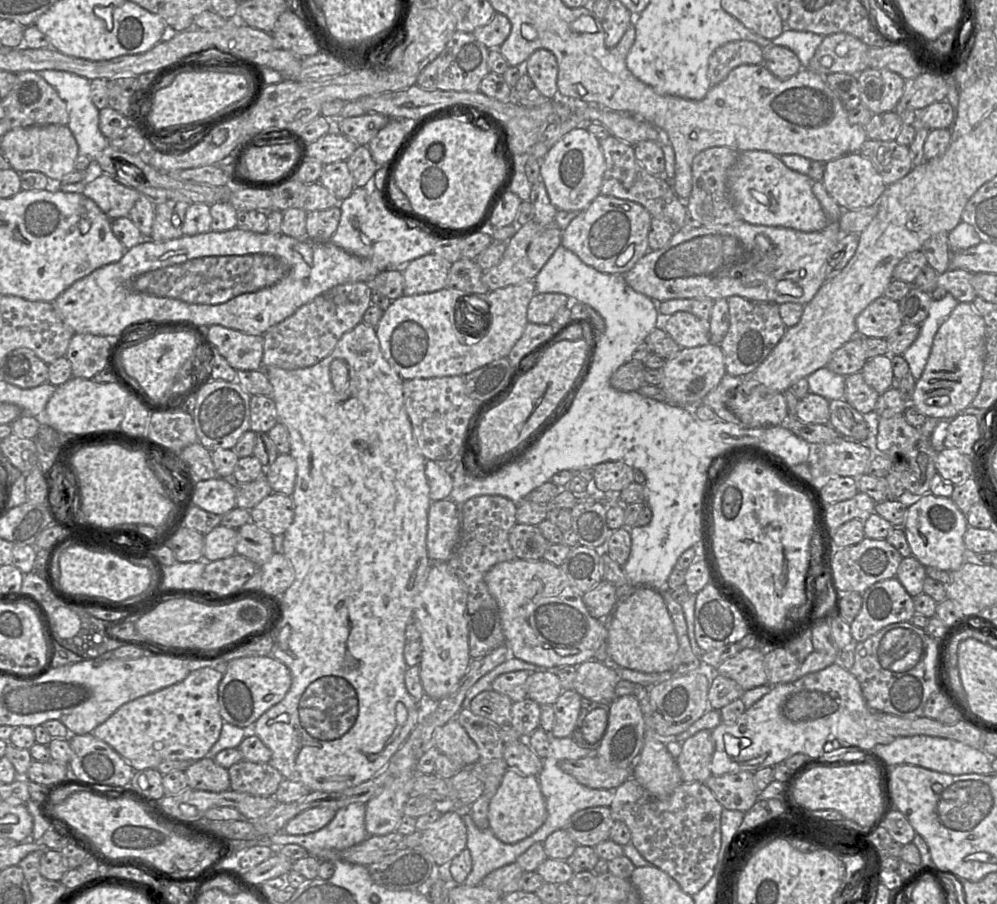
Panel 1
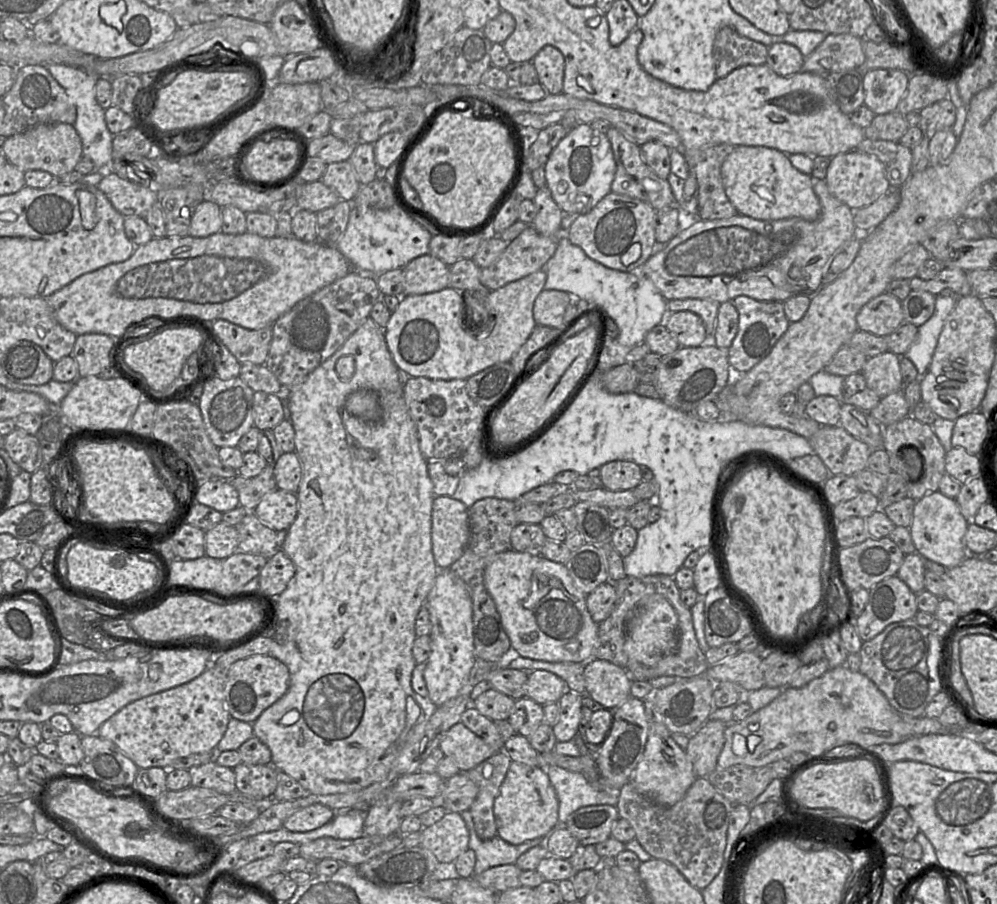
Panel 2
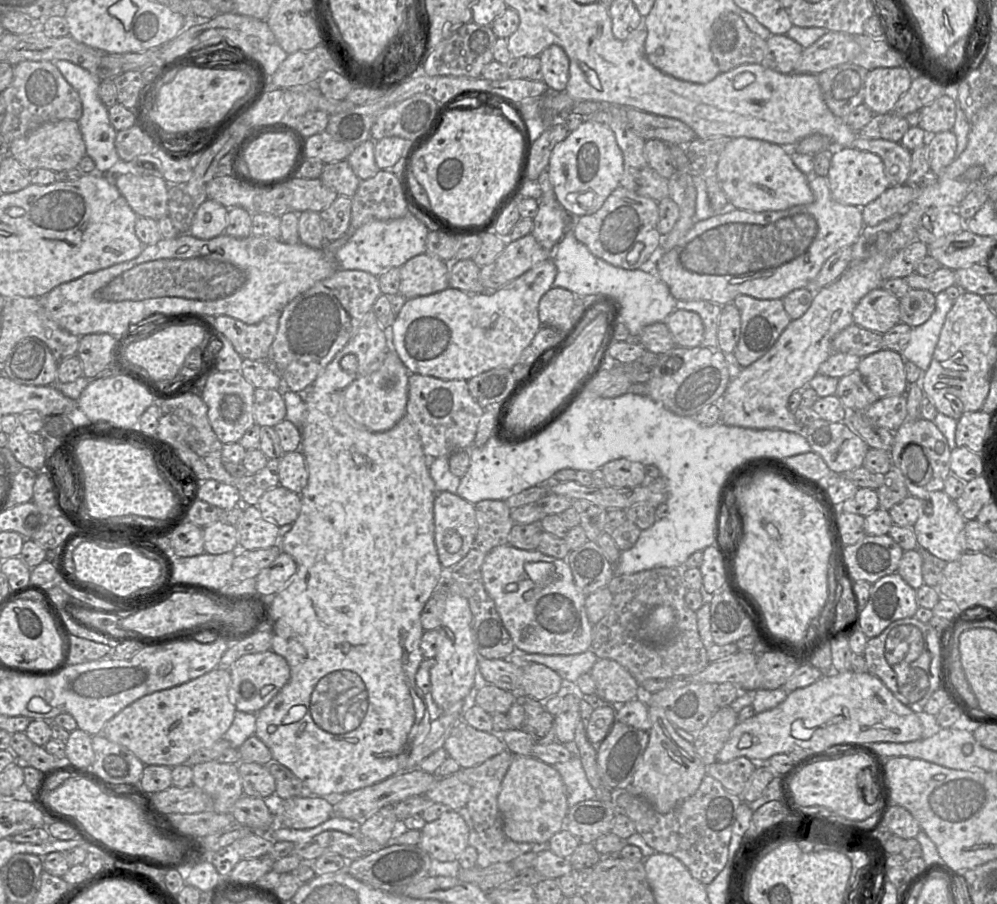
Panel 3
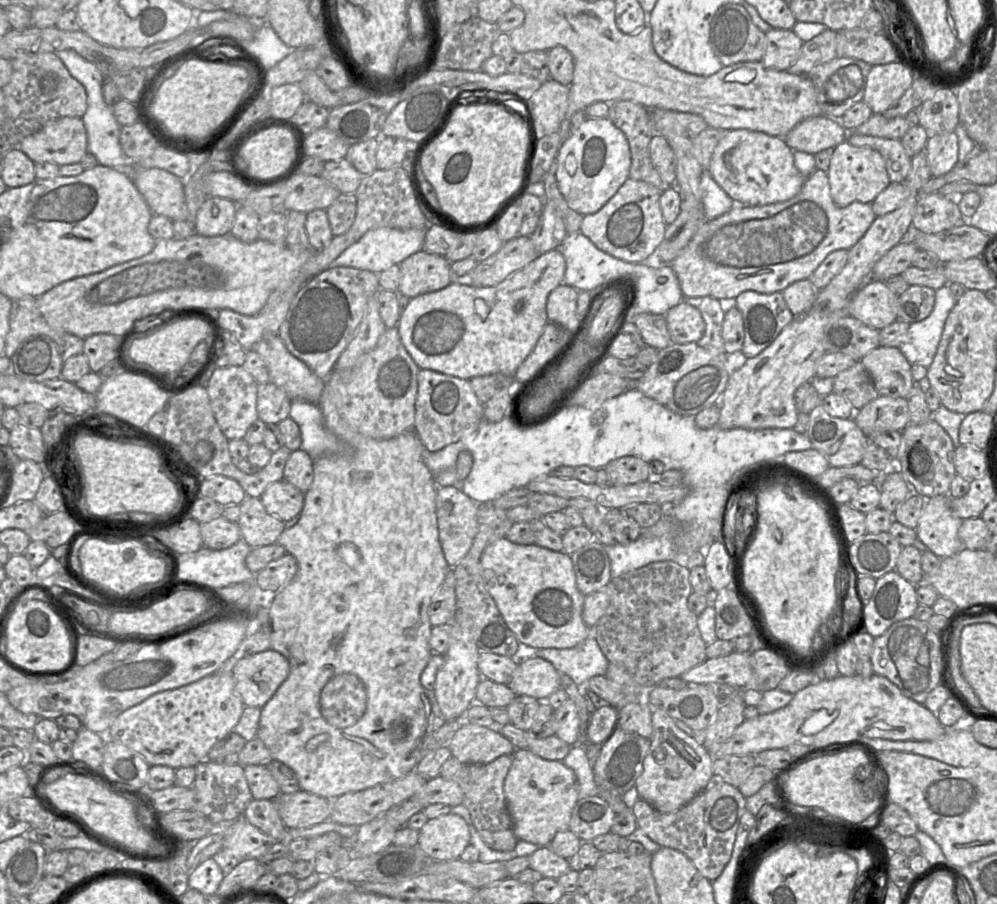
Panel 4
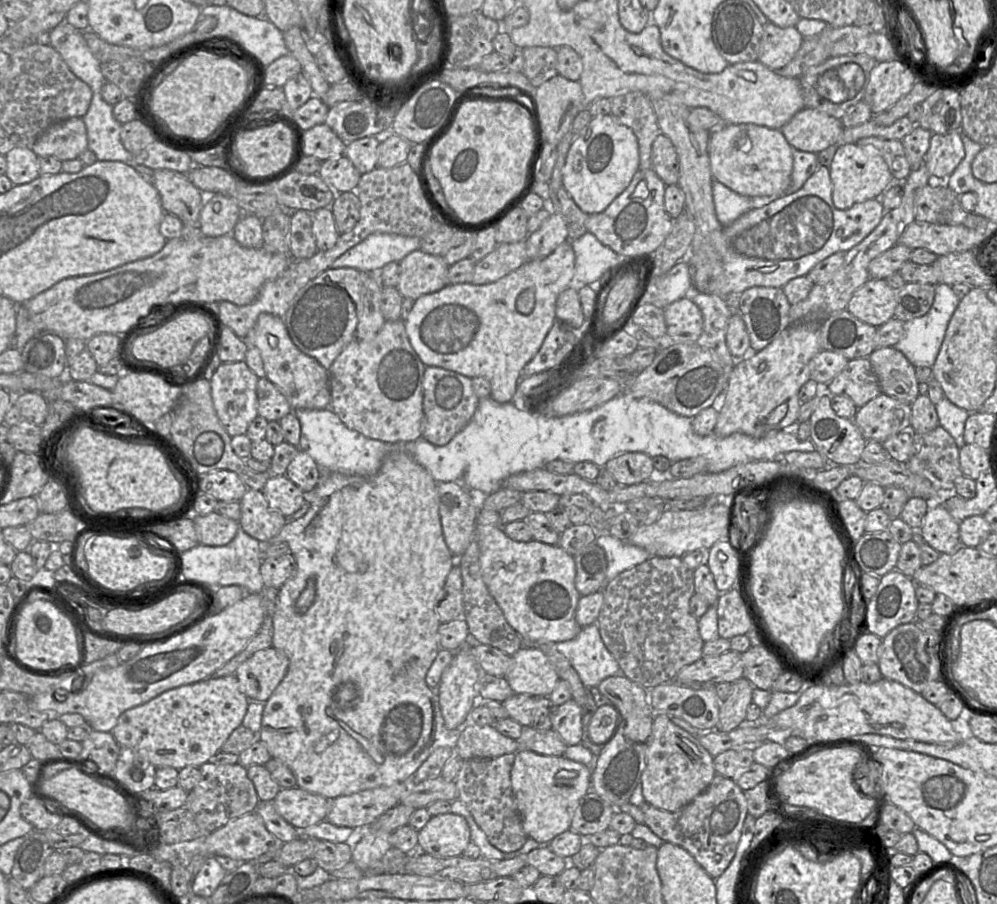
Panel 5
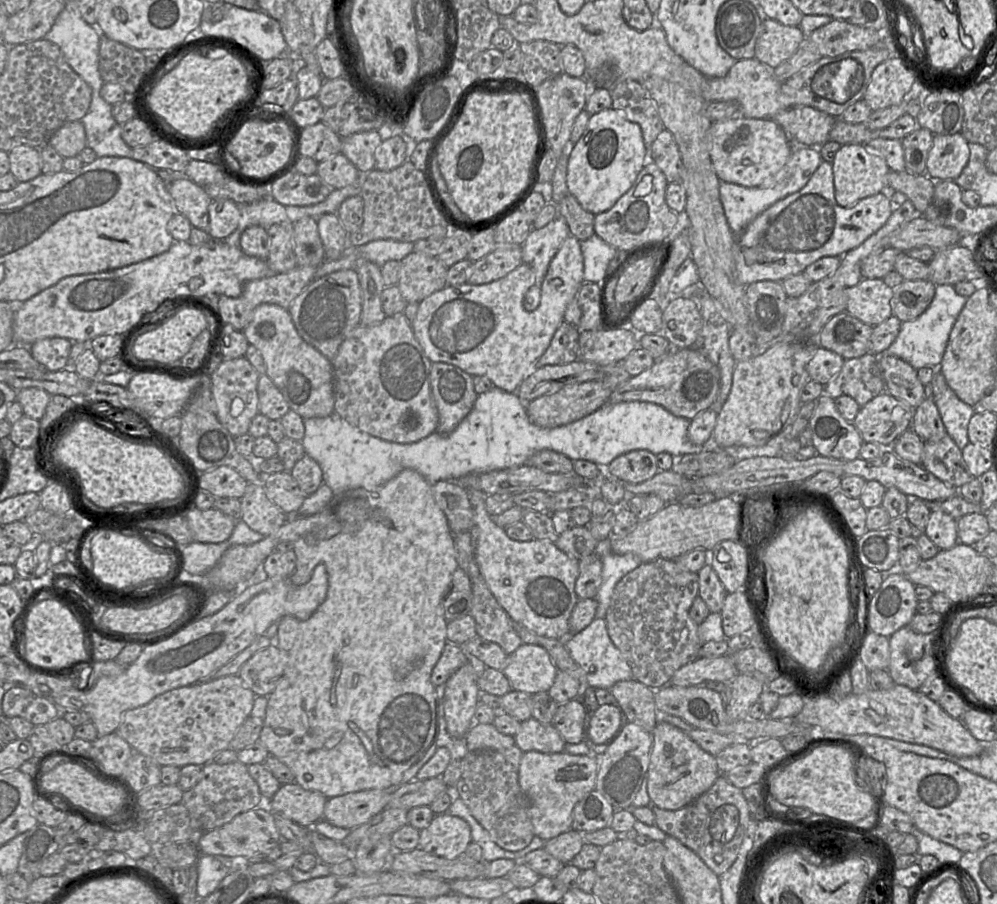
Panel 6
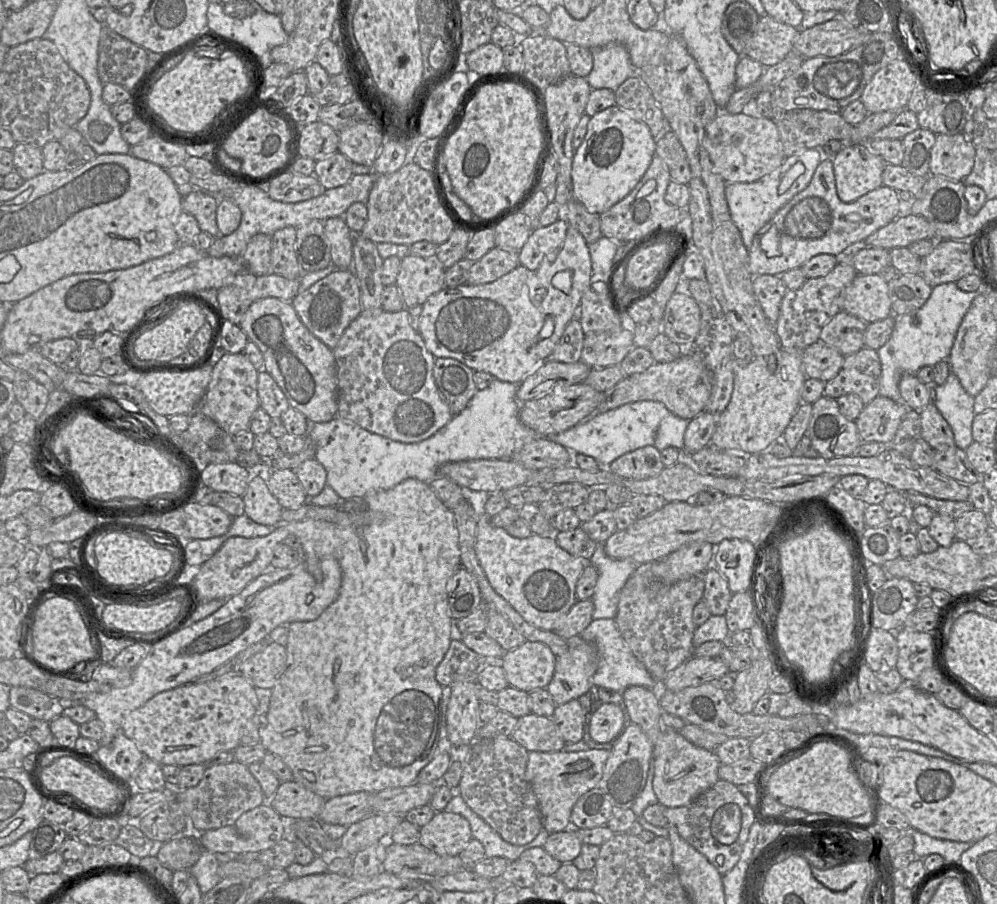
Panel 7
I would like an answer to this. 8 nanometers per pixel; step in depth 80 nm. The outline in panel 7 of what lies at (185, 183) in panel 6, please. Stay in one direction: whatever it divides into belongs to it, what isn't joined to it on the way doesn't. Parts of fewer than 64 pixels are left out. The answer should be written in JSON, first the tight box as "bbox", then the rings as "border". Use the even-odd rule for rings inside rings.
{"bbox":[183,191,220,237],"border":[[[192,191],[183,197],[183,211],[192,215],[198,222],[202,232],[219,237],[220,231],[216,223],[216,211],[219,199],[201,191]]]}

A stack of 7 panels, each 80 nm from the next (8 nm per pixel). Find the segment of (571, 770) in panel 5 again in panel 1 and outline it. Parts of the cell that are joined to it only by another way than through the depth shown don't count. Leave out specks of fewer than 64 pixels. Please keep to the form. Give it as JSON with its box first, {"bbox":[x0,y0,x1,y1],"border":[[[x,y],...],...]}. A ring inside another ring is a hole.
{"bbox":[488,769,547,844],"border":[[[507,769],[497,792],[488,806],[489,828],[505,844],[515,844],[538,830],[547,817],[545,799],[541,793],[538,777],[525,776]]]}

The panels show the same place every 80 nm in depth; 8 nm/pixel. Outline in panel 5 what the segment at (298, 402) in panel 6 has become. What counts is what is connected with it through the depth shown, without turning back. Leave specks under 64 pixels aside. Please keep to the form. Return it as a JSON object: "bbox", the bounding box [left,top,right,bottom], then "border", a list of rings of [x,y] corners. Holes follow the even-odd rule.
{"bbox":[245,313,330,410],"border":[[[261,313],[245,339],[261,354],[266,377],[286,397],[293,410],[321,410],[330,407],[329,371],[315,358],[304,354],[291,340],[283,317]]]}

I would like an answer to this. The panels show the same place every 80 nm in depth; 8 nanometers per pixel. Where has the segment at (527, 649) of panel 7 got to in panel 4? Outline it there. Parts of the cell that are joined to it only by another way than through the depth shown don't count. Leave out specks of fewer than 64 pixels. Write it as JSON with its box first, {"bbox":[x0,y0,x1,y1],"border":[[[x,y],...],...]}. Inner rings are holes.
{"bbox":[508,657,560,701],"border":[[[534,657],[517,664],[508,684],[516,695],[547,701],[560,686],[560,673],[545,659]]]}

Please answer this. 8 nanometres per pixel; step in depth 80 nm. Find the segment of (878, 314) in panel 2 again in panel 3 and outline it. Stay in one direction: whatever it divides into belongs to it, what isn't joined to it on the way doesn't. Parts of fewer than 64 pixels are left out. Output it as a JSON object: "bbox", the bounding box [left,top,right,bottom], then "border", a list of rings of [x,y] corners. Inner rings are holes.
{"bbox":[853,286,900,334],"border":[[[882,286],[870,291],[853,311],[854,324],[885,334],[900,322],[900,301]]]}

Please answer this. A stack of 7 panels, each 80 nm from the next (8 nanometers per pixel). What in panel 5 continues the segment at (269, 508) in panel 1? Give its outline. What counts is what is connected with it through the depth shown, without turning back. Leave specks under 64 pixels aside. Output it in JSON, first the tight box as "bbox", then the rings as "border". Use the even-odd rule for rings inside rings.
{"bbox":[262,475,307,517],"border":[[[286,475],[271,477],[262,492],[269,506],[285,517],[291,517],[307,501],[307,494]]]}

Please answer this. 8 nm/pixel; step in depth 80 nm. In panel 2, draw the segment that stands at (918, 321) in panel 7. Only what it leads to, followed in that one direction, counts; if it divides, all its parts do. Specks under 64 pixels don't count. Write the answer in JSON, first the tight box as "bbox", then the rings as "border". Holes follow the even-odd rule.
{"bbox":[904,295,957,377],"border":[[[936,295],[933,315],[918,327],[916,339],[904,355],[913,362],[920,377],[928,370],[940,333],[956,301],[957,298]]]}

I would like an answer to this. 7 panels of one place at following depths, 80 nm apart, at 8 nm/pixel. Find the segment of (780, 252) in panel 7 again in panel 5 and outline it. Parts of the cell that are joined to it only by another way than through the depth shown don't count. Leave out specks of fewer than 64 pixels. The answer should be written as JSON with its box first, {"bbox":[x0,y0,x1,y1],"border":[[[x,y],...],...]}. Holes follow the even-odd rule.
{"bbox":[693,165,885,297],"border":[[[820,165],[795,192],[786,192],[765,205],[753,208],[729,226],[723,227],[716,241],[716,250],[723,263],[723,273],[709,277],[693,270],[693,290],[726,297],[729,294],[741,294],[755,286],[782,288],[791,279],[806,276],[817,263],[831,254],[846,252],[858,244],[879,224],[885,211],[879,198],[855,203],[845,210],[836,208],[832,200],[829,168]]]}

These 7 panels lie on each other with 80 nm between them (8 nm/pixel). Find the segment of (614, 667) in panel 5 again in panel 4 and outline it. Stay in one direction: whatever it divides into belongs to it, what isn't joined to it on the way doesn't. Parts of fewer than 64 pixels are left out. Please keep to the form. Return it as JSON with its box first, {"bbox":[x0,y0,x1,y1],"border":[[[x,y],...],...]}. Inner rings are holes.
{"bbox":[511,633,609,690],"border":[[[593,633],[573,648],[534,648],[520,643],[511,658],[518,664],[534,657],[551,662],[560,674],[568,675],[583,690],[588,689],[592,677],[604,676],[609,665]]]}

